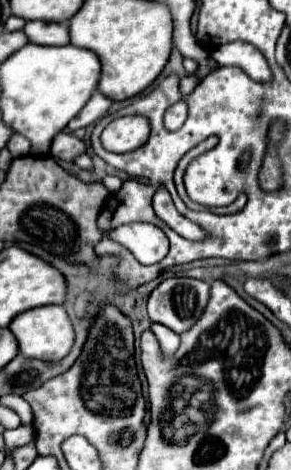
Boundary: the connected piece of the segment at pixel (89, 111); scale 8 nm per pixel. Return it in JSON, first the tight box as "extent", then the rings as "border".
{"extent":[66,91,112,131],"border":[[[94,91],[94,95],[90,97],[90,101],[84,105],[82,113],[78,113],[78,117],[74,117],[66,129],[68,129],[68,131],[78,131],[78,129],[94,123],[98,117],[102,117],[102,115],[108,111],[110,103],[112,103],[112,101],[110,101],[108,97],[104,97],[102,93]]]}

